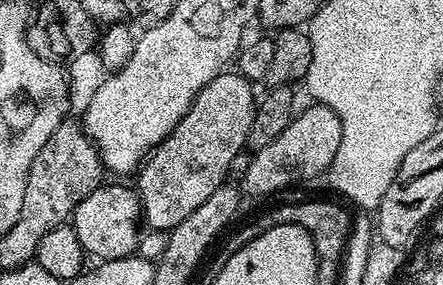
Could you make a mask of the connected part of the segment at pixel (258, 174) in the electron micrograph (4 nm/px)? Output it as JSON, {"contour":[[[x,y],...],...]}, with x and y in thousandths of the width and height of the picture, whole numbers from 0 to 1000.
{"contour":[[[700,365],[700,382],[688,382],[668,400],[652,442],[634,463],[630,488],[612,488],[603,516],[578,526],[569,540],[562,582],[553,593],[553,663],[571,691],[598,691],[605,677],[625,677],[632,663],[643,663],[650,649],[661,649],[668,635],[698,635],[704,621],[731,611],[747,586],[756,558],[756,530],[765,530],[765,488],[774,488],[774,446],[765,432],[765,404],[747,389],[747,375],[736,368]]]}

